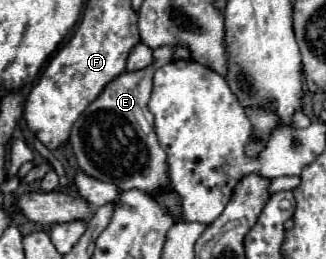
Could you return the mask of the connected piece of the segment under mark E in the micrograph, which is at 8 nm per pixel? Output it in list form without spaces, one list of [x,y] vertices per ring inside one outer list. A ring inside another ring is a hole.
[[[161,46],[153,52],[153,64],[139,72],[123,72],[95,98],[79,116],[71,130],[71,150],[79,168],[103,182],[113,182],[121,192],[139,188],[143,192],[157,192],[169,182],[167,156],[159,146],[153,128],[153,114],[147,108],[153,72],[173,60],[173,46]]]

